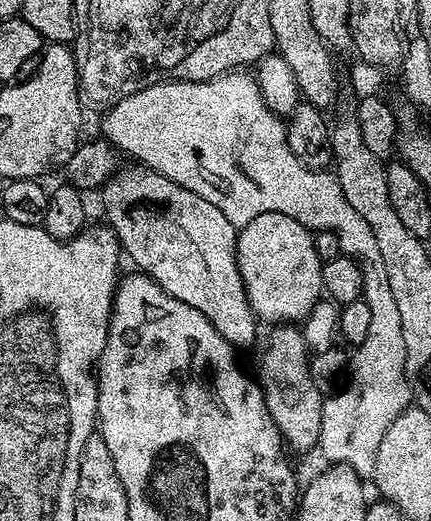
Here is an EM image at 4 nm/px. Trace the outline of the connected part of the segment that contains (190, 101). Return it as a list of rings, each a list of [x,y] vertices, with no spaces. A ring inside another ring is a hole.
[[[244,69],[228,71],[224,75],[197,83],[149,83],[148,86],[141,87],[138,93],[118,101],[118,105],[110,108],[103,119],[103,138],[117,152],[125,151],[126,154],[133,155],[137,164],[182,185],[182,189],[190,193],[198,193],[198,197],[215,205],[226,216],[226,221],[230,221],[230,225],[237,229],[250,225],[250,221],[254,221],[254,217],[262,217],[262,213],[286,213],[286,217],[294,217],[294,221],[313,233],[332,231],[338,239],[339,254],[347,255],[359,265],[362,298],[370,309],[370,329],[366,341],[355,344],[353,351],[356,352],[351,352],[346,382],[324,400],[318,451],[328,458],[329,464],[341,463],[354,469],[361,477],[371,476],[374,461],[378,457],[378,445],[382,445],[386,429],[390,429],[394,420],[410,406],[413,397],[406,373],[402,320],[398,314],[398,305],[394,302],[394,293],[390,289],[378,240],[374,238],[370,225],[366,225],[350,201],[346,201],[342,185],[338,185],[335,174],[328,169],[307,167],[294,154],[288,144],[285,120],[268,107],[255,78]]]

